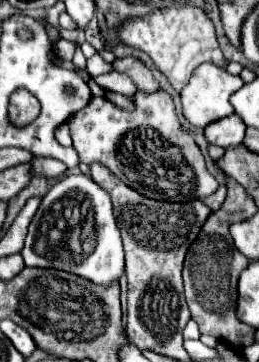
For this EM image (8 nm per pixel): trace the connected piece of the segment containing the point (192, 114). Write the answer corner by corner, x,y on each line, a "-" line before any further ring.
201,64
193,70
189,84
179,92
181,94
181,106
183,106
183,116
193,124
193,126
207,126
215,120
221,120
225,116
231,116
233,106
229,104
229,96
243,86
243,80
239,76
231,76
223,68
217,68
215,64

